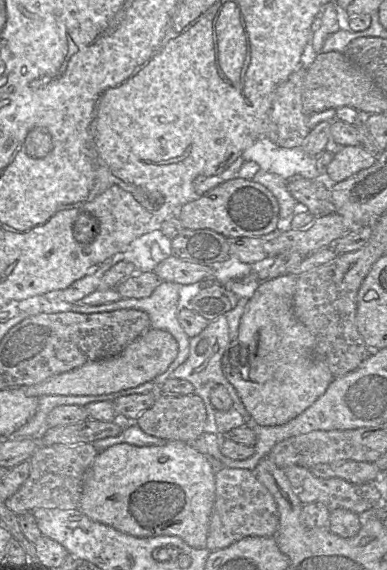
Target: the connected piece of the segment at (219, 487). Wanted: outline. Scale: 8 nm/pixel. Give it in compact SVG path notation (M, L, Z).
M222 467L215 473L215 500L210 516L206 547L210 551L226 548L248 536L272 537L279 527L279 512L274 497L257 480L253 471L240 468Z

